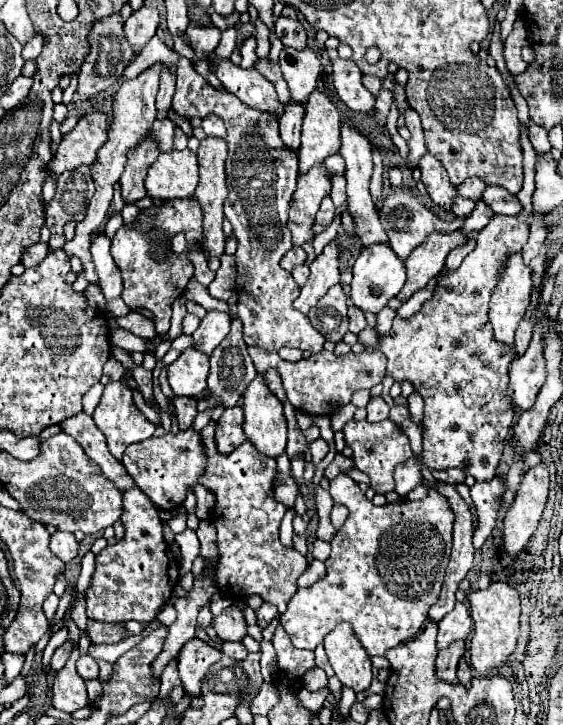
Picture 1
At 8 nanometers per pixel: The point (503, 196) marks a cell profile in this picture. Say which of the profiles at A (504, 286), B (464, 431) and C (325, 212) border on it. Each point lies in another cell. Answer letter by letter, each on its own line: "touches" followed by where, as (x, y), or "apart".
A: apart
B: touches (505, 214)
C: apart

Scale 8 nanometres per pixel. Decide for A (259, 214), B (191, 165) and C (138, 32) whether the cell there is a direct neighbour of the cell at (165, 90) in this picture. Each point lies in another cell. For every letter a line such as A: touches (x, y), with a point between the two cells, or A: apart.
A: touches (174, 90)
B: apart
C: apart

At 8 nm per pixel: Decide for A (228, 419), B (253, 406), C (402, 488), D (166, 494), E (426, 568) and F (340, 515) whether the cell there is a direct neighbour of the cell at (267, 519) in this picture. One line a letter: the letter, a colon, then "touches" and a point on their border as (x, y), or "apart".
A: touches (216, 445)
B: touches (258, 450)
C: apart
D: touches (204, 456)
E: touches (289, 600)
F: apart

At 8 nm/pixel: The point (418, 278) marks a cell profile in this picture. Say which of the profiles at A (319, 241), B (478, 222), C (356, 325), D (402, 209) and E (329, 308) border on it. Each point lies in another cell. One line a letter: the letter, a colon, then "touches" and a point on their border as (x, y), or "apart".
A: apart
B: touches (468, 233)
C: apart
D: touches (426, 237)
E: apart

